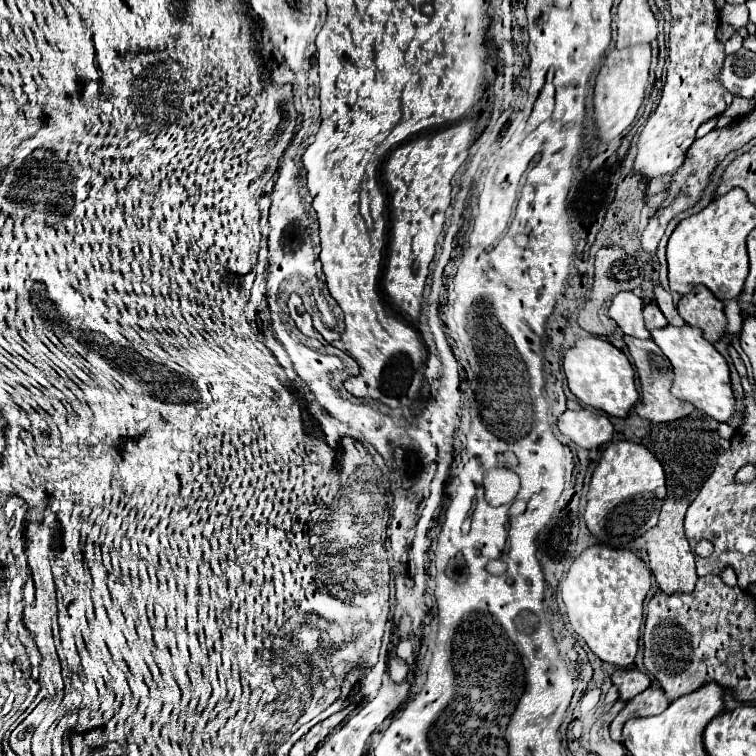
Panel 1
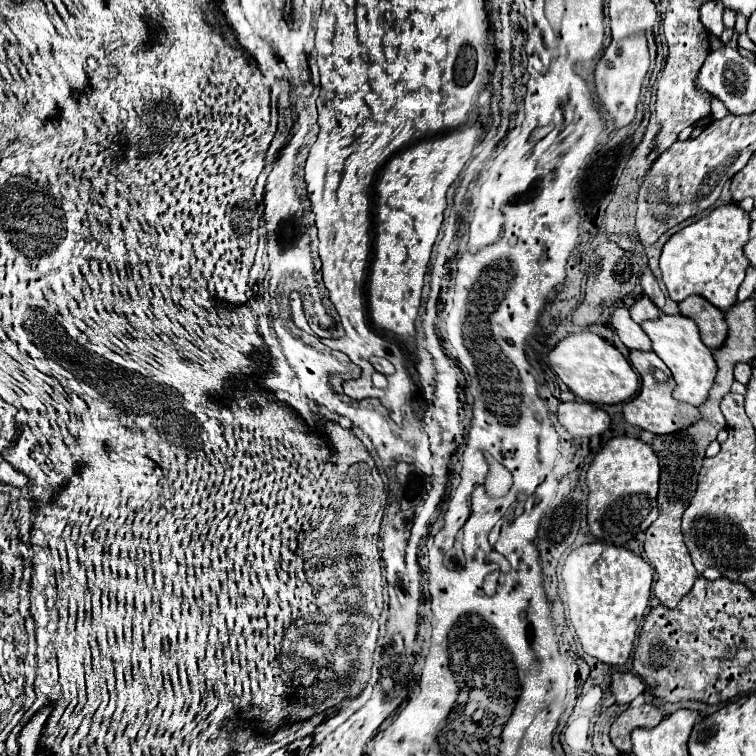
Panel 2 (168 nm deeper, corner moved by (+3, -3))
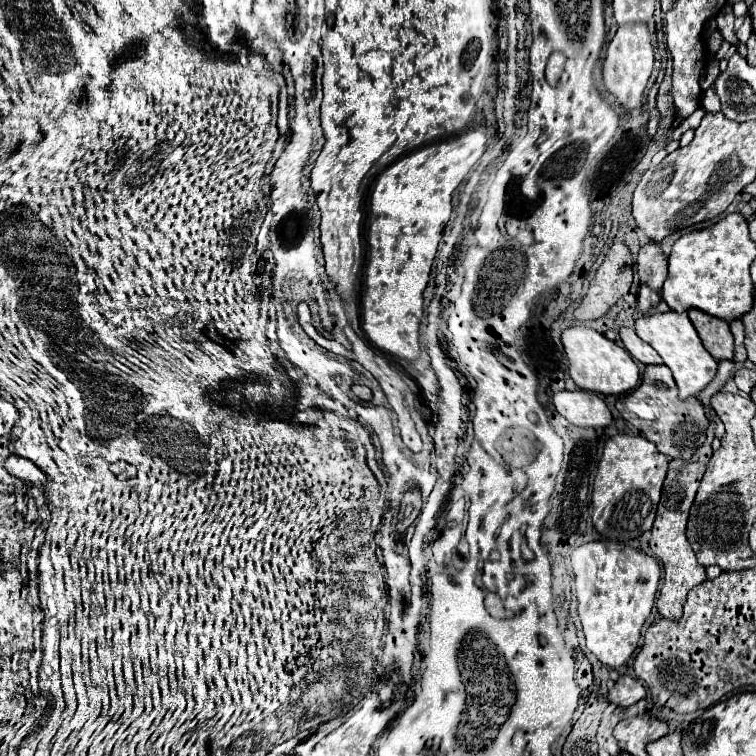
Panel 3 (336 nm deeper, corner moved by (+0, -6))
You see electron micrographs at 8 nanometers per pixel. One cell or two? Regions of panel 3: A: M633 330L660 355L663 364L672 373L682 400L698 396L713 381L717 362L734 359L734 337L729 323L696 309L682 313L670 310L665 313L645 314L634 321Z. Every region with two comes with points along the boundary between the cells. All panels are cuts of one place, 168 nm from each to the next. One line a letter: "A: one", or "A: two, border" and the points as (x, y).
A: two, border (687, 312), (687, 317), (695, 329), (701, 344), (717, 361)

